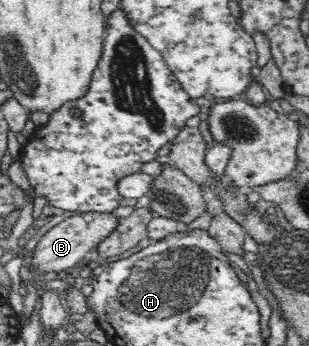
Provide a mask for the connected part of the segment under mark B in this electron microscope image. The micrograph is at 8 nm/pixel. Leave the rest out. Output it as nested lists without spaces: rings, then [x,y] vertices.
[[[82,213],[76,214],[71,218],[65,219],[59,224],[51,227],[34,247],[33,254],[30,256],[30,273],[38,275],[46,273],[58,273],[68,268],[73,268],[82,260],[92,248],[96,248],[99,242],[102,242],[118,224],[119,220],[112,218],[108,213]]]

